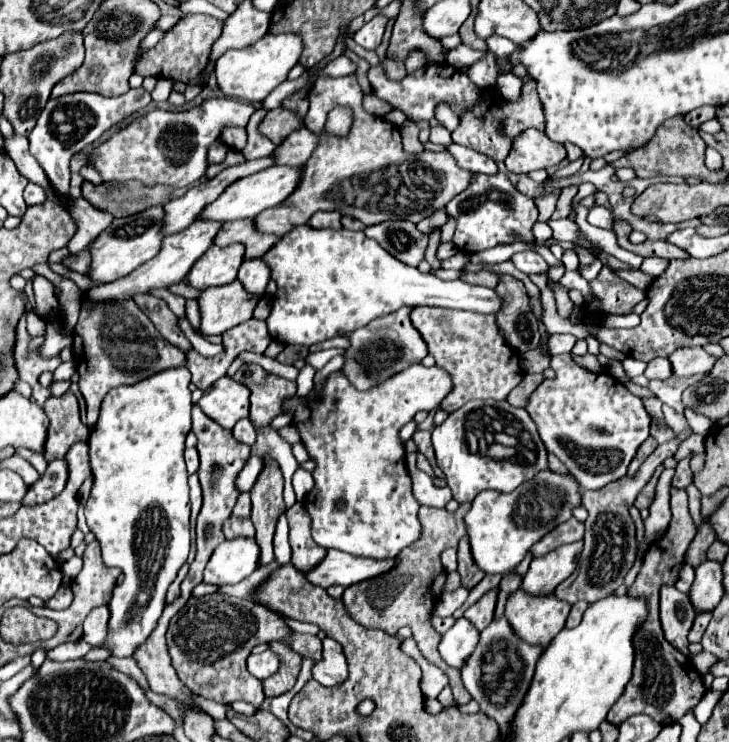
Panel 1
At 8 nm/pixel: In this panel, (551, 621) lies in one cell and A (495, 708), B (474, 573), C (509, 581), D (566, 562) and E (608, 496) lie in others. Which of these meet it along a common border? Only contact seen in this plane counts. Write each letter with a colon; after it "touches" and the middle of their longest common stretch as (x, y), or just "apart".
A: touches (519, 637)
B: apart
C: touches (507, 600)
D: touches (534, 595)
E: touches (561, 600)

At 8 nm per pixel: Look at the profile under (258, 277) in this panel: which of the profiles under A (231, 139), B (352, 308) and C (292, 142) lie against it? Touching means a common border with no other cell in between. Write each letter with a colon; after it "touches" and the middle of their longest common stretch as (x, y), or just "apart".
A: apart
B: touches (267, 266)
C: apart

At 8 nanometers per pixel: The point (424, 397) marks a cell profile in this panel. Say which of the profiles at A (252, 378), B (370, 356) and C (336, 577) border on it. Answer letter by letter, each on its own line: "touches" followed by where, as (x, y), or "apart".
A: touches (283, 401)
B: touches (376, 384)
C: touches (359, 555)

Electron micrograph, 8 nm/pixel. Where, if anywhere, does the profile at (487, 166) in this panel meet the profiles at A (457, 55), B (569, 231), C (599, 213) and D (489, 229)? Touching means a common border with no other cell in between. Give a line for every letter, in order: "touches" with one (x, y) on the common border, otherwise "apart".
A: apart
B: apart
C: apart
D: touches (486, 173)

